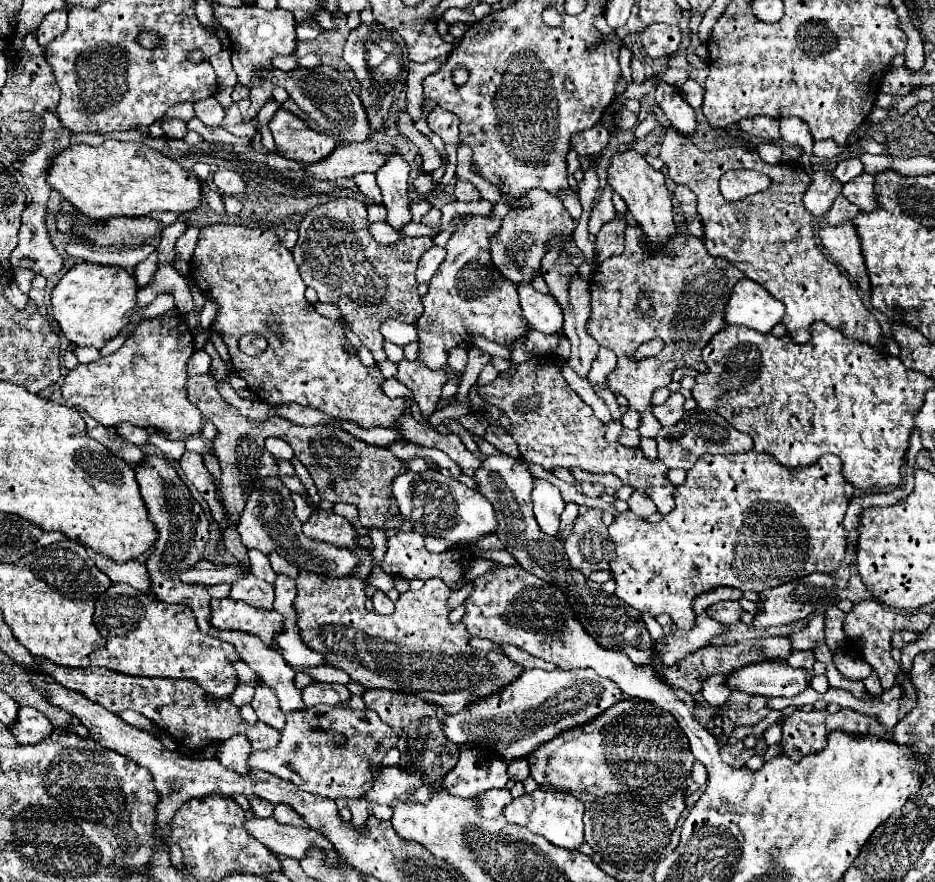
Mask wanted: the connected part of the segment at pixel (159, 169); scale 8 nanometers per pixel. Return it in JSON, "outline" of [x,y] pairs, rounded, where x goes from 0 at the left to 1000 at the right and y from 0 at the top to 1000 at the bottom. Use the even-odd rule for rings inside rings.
{"outline":[[[113,159],[105,168],[92,166],[92,163],[79,163],[58,179],[51,206],[60,218],[64,218],[71,227],[75,227],[83,238],[105,249],[118,249],[118,247],[128,247],[128,245],[148,247],[148,245],[158,245],[160,240],[201,243],[201,240],[212,238],[216,231],[216,215],[212,209],[212,200],[195,190],[188,181],[175,177],[173,172],[152,161]]]}

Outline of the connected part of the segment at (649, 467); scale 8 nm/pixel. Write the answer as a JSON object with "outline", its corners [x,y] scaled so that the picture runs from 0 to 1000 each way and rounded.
{"outline":[[[569,406],[556,413],[548,429],[530,429],[528,433],[513,435],[511,447],[520,460],[530,460],[545,474],[543,490],[554,503],[556,519],[560,524],[575,526],[590,535],[593,531],[605,533],[605,522],[616,522],[614,531],[631,537],[659,537],[667,549],[687,556],[695,562],[708,584],[721,577],[721,551],[712,542],[714,531],[706,522],[693,524],[684,508],[676,510],[661,501],[650,501],[646,497],[648,483],[635,472],[633,463],[622,456],[622,451],[599,424],[597,406]]]}

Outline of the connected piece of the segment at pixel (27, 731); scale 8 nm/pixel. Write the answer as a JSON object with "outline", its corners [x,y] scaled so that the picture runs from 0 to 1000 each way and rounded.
{"outline":[[[21,803],[19,805],[19,821],[13,823],[15,837],[21,837],[24,846],[34,846],[56,832],[58,823],[51,814],[47,814],[39,803]]]}

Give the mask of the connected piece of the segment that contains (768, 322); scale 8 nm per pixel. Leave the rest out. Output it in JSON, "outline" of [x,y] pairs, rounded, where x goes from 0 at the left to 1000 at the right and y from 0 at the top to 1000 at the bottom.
{"outline":[[[794,315],[774,349],[776,367],[800,370],[809,376],[824,376],[839,358],[839,345],[819,331],[813,322]]]}

